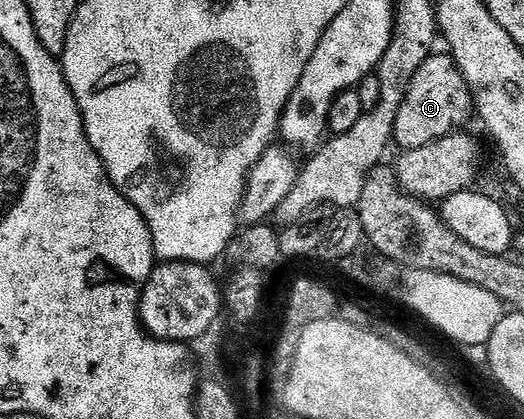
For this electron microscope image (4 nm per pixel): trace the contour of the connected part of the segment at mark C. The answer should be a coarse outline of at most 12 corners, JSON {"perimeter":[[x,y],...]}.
{"perimeter":[[452,57],[414,73],[393,140],[404,151],[465,128],[472,92]]}

